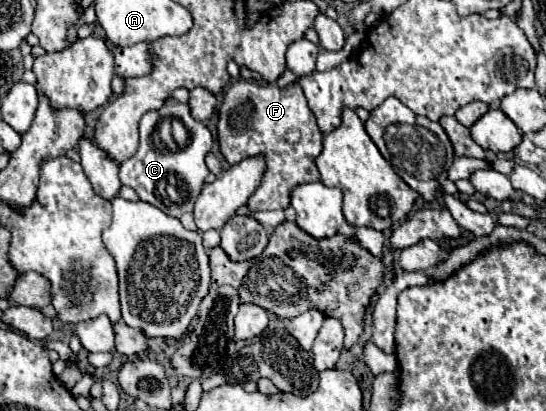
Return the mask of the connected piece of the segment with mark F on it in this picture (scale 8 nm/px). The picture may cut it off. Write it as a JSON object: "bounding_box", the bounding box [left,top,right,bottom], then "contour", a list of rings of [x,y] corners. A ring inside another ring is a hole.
{"bounding_box":[218,80,322,212],"contour":[[[234,80],[224,94],[222,108],[228,114],[228,112],[232,112],[240,106],[250,108],[254,112],[252,122],[242,132],[234,132],[228,126],[228,122],[226,122],[226,126],[218,124],[220,152],[222,152],[222,156],[226,158],[228,164],[238,164],[238,162],[242,162],[244,158],[250,158],[250,156],[262,156],[264,158],[266,170],[264,170],[262,182],[246,204],[252,212],[286,208],[288,202],[290,202],[290,190],[296,184],[316,182],[320,178],[320,174],[314,166],[314,158],[322,150],[322,132],[316,126],[316,116],[308,108],[306,98],[304,98],[298,82],[294,82],[286,88],[278,88],[276,84],[272,84],[272,86],[262,84],[260,86],[260,84],[254,84],[254,82],[248,82],[248,80]],[[292,128],[300,132],[298,142],[288,142],[286,140],[286,132],[292,130]]]}

